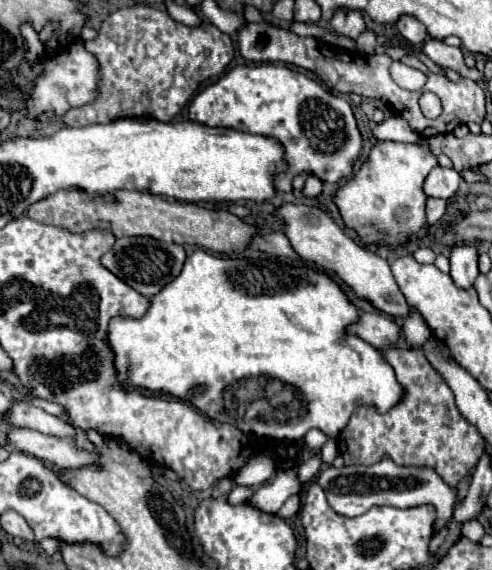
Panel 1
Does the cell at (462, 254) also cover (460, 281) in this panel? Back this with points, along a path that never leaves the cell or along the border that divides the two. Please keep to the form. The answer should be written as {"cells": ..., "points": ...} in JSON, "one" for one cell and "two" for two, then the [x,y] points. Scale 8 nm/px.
{"cells":"one","points":[[459,268]]}

